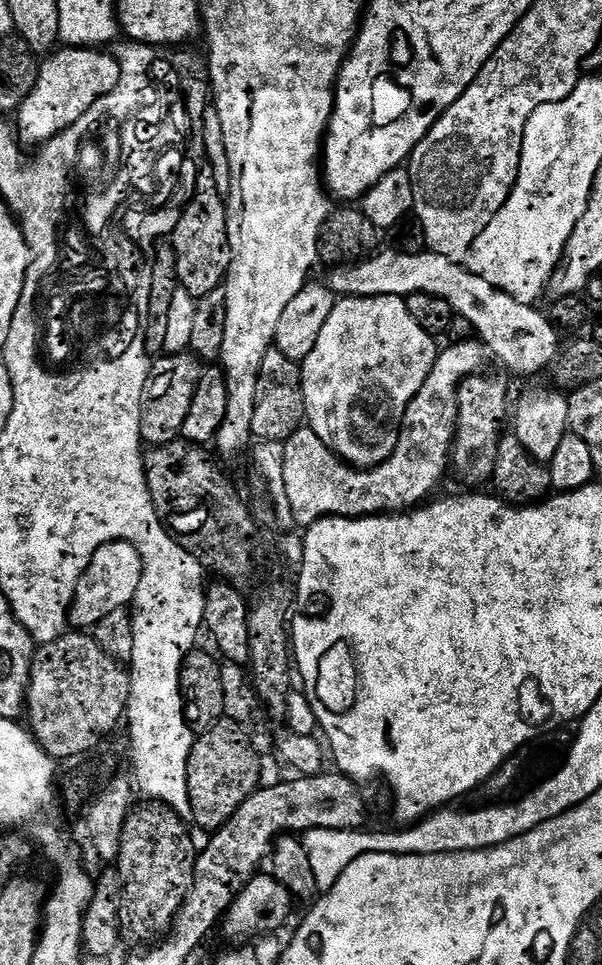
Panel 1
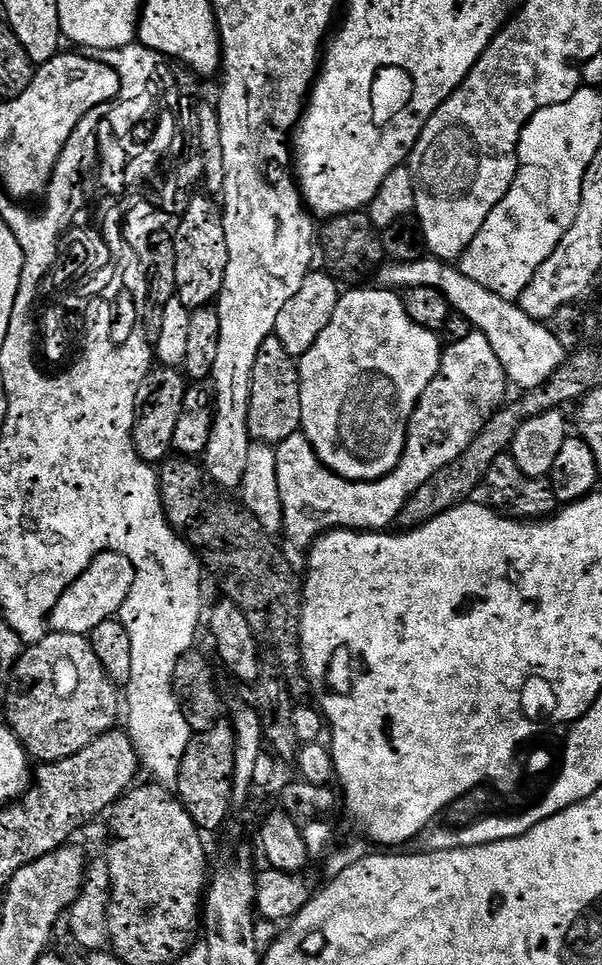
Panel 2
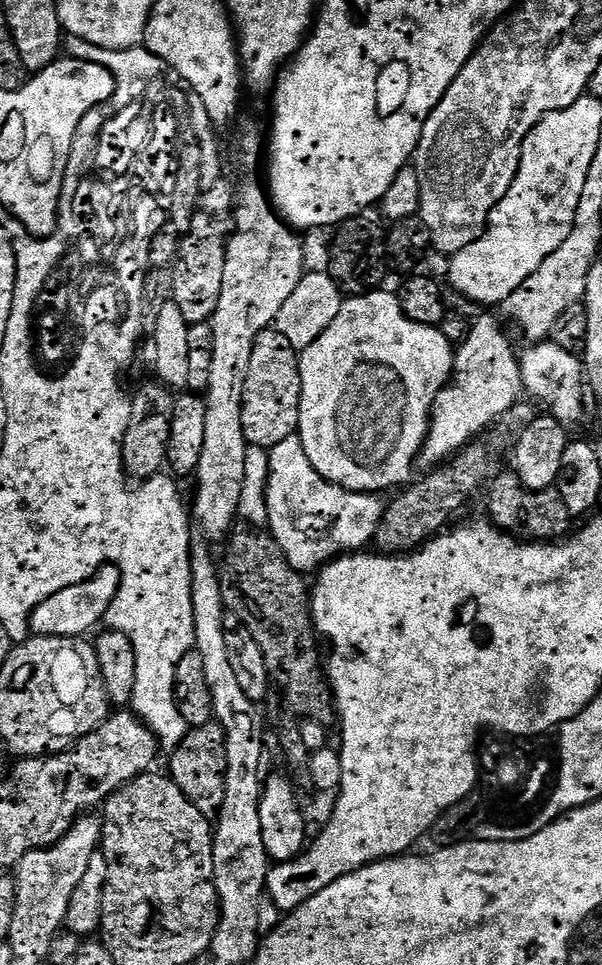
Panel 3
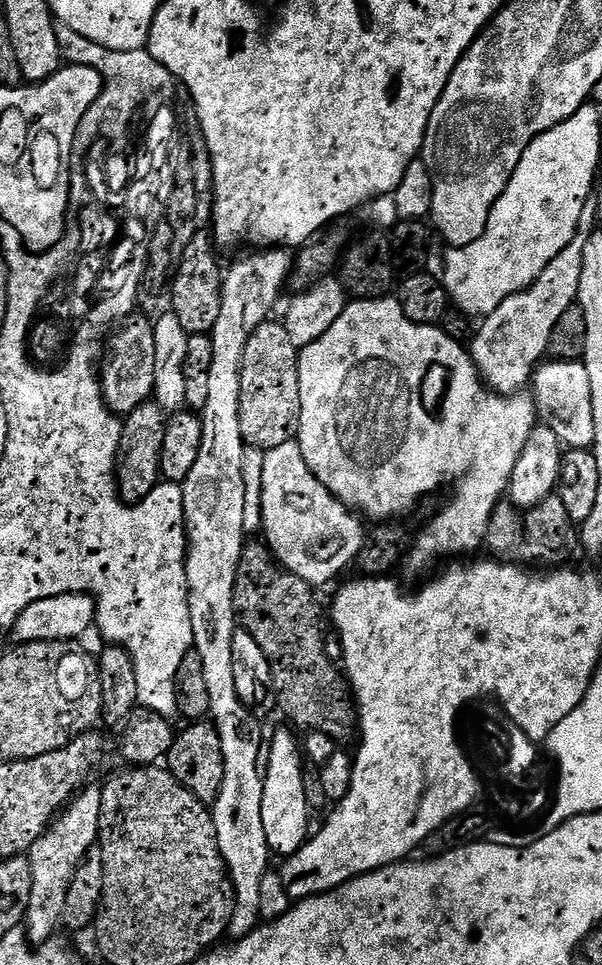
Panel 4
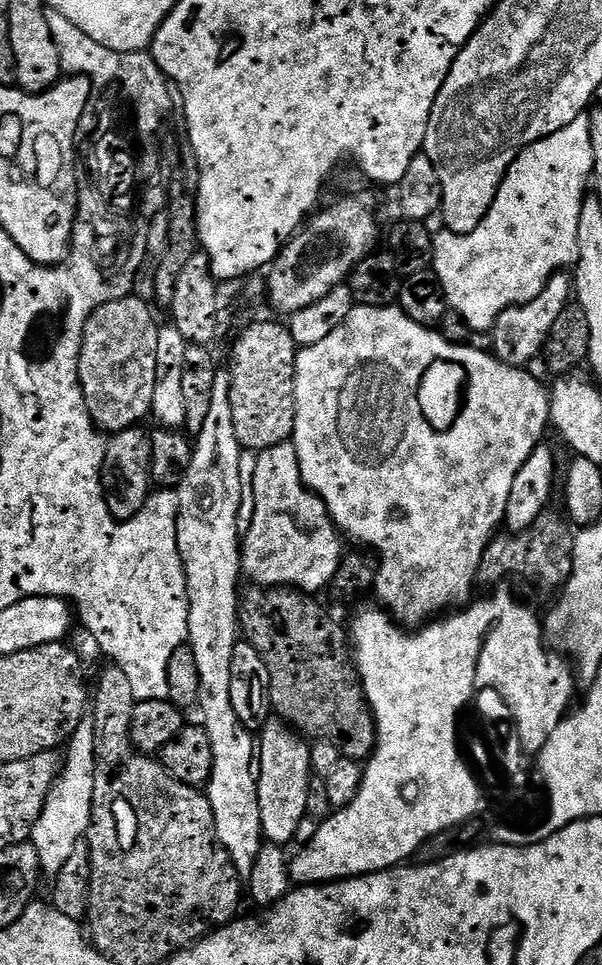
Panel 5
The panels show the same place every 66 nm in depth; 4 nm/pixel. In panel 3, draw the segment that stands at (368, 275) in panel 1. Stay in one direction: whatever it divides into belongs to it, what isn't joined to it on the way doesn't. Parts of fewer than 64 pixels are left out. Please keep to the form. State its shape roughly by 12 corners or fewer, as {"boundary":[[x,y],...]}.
{"boundary":[[551,342],[519,353],[524,392],[572,430],[584,416],[581,357]]}

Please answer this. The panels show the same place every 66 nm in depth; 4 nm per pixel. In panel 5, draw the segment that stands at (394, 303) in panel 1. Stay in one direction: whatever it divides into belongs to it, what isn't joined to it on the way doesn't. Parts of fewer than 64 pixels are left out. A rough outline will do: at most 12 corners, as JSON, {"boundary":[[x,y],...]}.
{"boundary":[[399,307],[296,353],[304,487],[467,605],[549,389]]}

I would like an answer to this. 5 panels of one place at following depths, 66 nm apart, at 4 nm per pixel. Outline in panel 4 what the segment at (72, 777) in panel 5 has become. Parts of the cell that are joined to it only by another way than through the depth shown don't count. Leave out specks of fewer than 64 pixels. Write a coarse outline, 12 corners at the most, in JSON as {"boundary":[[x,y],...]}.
{"boundary":[[85,787],[26,853],[26,936],[61,927],[74,870],[97,847],[100,788]]}

